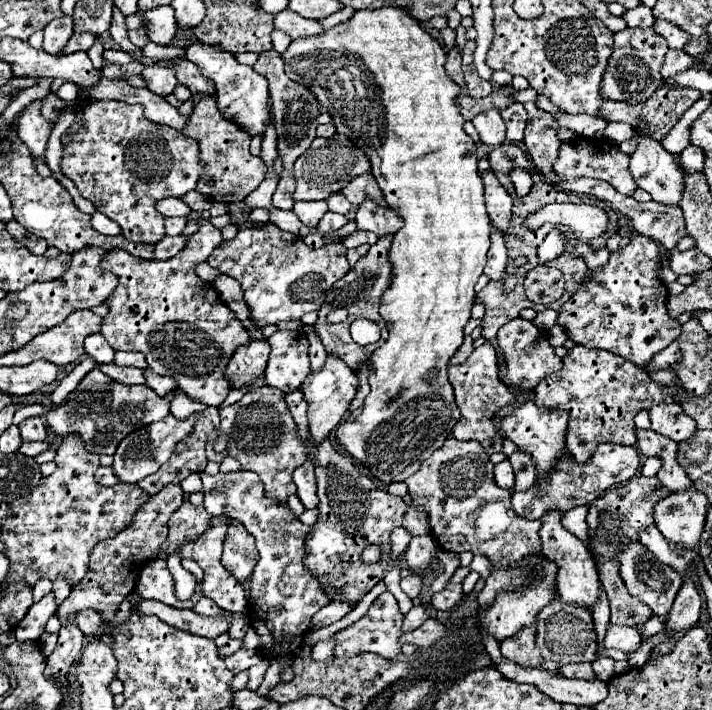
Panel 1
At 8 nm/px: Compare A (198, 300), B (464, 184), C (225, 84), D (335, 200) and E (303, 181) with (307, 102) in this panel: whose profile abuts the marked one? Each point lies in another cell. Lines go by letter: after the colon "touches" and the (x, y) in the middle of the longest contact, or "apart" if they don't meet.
A: apart
B: touches (297, 81)
C: touches (267, 83)
D: apart
E: touches (292, 166)

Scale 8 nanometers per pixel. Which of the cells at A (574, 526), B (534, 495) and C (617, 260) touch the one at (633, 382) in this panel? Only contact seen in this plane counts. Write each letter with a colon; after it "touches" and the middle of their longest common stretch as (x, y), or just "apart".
A: apart
B: touches (595, 450)
C: touches (611, 352)

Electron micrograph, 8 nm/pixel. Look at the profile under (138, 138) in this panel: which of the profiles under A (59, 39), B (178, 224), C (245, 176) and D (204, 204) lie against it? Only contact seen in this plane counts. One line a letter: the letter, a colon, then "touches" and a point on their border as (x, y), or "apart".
A: apart
B: touches (164, 226)
C: touches (199, 155)
D: touches (187, 192)

